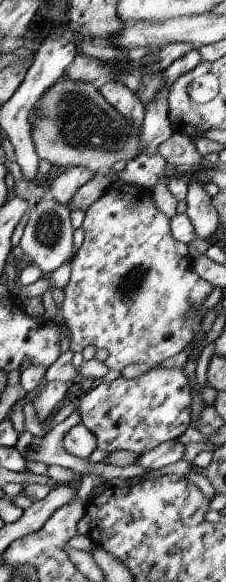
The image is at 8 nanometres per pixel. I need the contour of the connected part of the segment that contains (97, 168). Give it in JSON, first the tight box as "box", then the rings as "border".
{"box":[31,77,143,211],"border":[[[59,77],[41,95],[35,109],[37,113],[31,121],[31,141],[37,159],[45,159],[51,167],[83,167],[93,173],[93,177],[77,189],[75,197],[69,199],[69,211],[87,211],[89,205],[93,205],[111,185],[117,183],[113,165],[119,161],[131,161],[143,149],[143,145],[139,145],[141,127],[135,127],[111,105],[107,105],[91,83],[67,81]]]}

